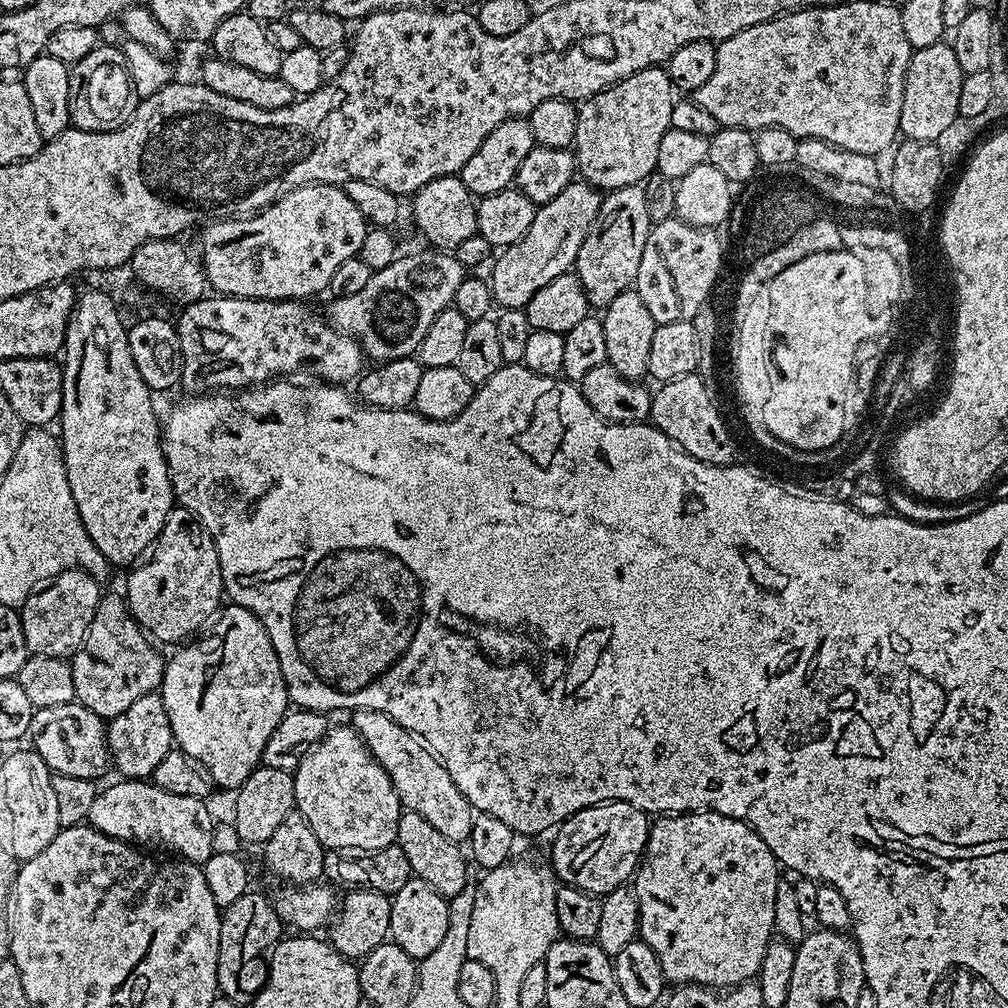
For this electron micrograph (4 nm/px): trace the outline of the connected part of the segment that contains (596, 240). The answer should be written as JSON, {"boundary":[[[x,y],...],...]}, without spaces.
{"boundary":[[[641,185],[611,189],[601,199],[598,218],[582,242],[574,265],[591,307],[605,308],[618,294],[633,287],[651,225]]]}

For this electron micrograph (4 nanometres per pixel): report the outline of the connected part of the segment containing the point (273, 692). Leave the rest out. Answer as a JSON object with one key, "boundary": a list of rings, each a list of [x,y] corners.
{"boundary":[[[229,603],[219,609],[211,628],[212,632],[205,631],[203,634],[189,639],[187,643],[173,651],[177,652],[172,657],[170,655],[167,657],[164,676],[160,680],[158,691],[162,702],[166,706],[166,714],[170,718],[170,730],[172,731],[175,747],[179,751],[185,752],[191,760],[195,760],[215,787],[217,784],[220,788],[235,790],[239,788],[242,782],[246,782],[246,778],[250,778],[250,774],[254,769],[261,767],[266,742],[270,742],[270,734],[274,734],[274,730],[278,730],[278,722],[282,722],[285,712],[289,711],[290,701],[286,690],[286,682],[282,678],[282,666],[278,666],[278,654],[274,654],[274,642],[270,642],[270,634],[266,634],[266,626],[262,626],[262,622],[250,609]]]}

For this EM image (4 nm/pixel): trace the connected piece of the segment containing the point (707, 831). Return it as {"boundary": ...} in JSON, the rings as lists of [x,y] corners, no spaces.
{"boundary":[[[682,812],[679,814],[664,814],[651,821],[648,830],[648,841],[640,867],[634,873],[634,891],[636,893],[636,909],[640,912],[639,939],[645,940],[654,950],[658,962],[662,966],[665,981],[691,982],[703,984],[713,990],[727,990],[736,985],[751,981],[759,973],[762,966],[762,954],[766,954],[766,946],[774,939],[774,894],[778,879],[778,861],[776,855],[762,842],[760,835],[742,820],[733,816],[723,816],[717,812]]]}

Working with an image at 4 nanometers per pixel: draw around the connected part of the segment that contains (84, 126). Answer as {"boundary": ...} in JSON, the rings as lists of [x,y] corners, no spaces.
{"boundary":[[[97,46],[77,64],[71,65],[70,118],[71,127],[87,132],[113,132],[118,130],[134,114],[141,98],[135,92],[127,60],[119,47]]]}

